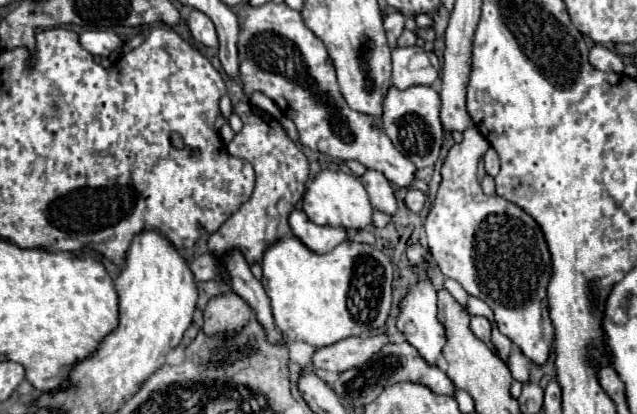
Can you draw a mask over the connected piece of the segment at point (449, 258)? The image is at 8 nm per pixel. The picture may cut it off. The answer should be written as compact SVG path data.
M474 125L468 127L462 135L464 135L462 143L454 143L446 153L446 159L440 169L442 181L436 193L436 201L428 217L424 219L430 255L440 267L440 271L446 277L458 281L468 295L474 295L486 301L490 309L494 307L492 311L494 311L500 333L504 333L514 345L518 345L522 353L530 357L532 363L542 365L548 359L552 337L546 335L542 325L544 307L538 297L538 287L546 287L550 281L550 251L546 247L546 241L538 223L530 215L526 215L518 205L498 195L492 195L492 197L484 195L476 177L476 169L478 169L480 157L484 157L490 145Z

